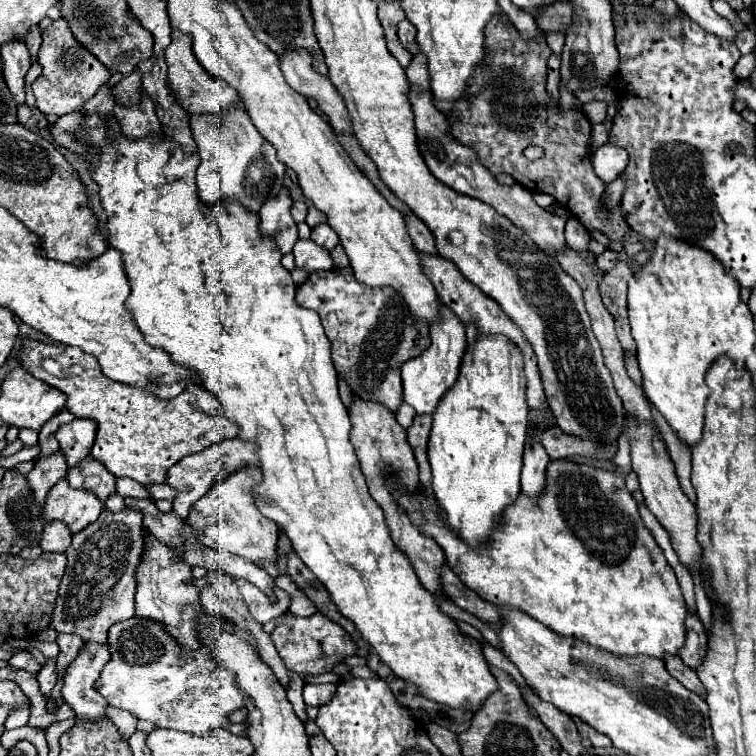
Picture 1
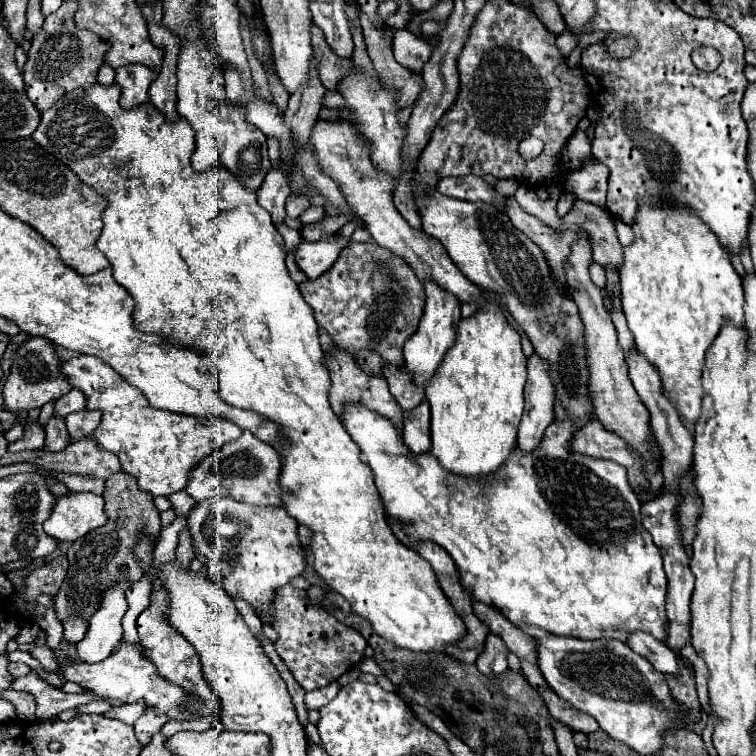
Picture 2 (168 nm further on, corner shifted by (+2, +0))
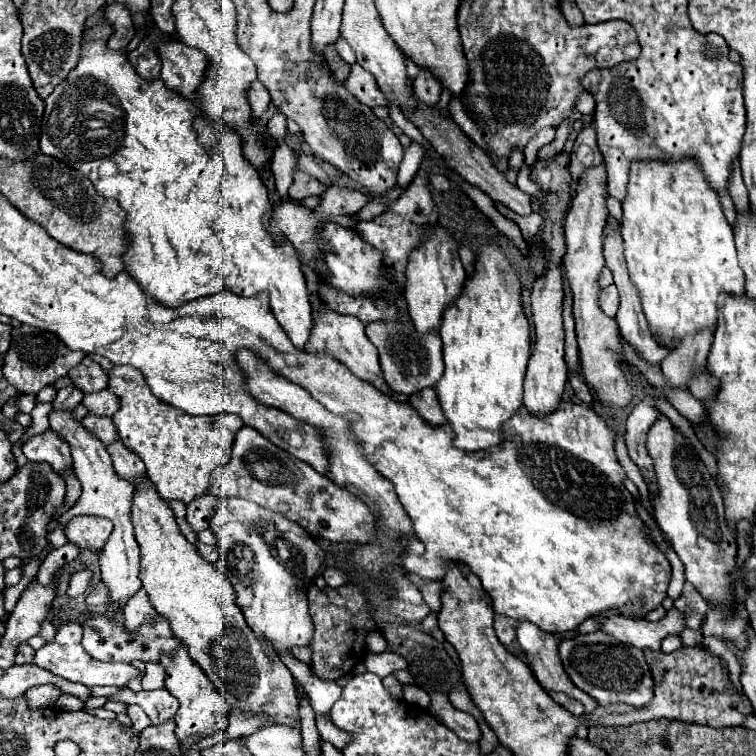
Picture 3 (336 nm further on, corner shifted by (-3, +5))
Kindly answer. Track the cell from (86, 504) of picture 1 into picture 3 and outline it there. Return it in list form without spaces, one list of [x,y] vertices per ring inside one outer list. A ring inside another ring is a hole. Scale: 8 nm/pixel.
[[[74,516],[66,524],[64,532],[72,544],[88,548],[92,552],[100,552],[112,532],[112,522],[100,516]]]

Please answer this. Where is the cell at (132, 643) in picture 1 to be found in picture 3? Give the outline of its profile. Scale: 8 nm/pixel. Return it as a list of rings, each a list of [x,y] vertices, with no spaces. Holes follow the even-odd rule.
[[[64,624],[58,628],[58,634],[54,638],[54,642],[46,644],[44,648],[40,648],[36,654],[34,654],[34,662],[36,666],[40,668],[46,668],[50,670],[52,674],[60,676],[60,678],[66,678],[70,682],[80,682],[84,686],[118,686],[118,688],[124,688],[132,678],[138,678],[140,676],[140,670],[134,668],[132,664],[124,664],[124,662],[100,662],[100,660],[94,660],[92,656],[86,654],[86,650],[82,648],[80,644],[82,640],[82,626],[80,624]]]

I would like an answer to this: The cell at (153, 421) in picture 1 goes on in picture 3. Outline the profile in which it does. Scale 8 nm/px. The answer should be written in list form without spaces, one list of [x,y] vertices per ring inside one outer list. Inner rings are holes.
[[[116,364],[112,370],[108,370],[108,390],[112,394],[116,394],[120,400],[120,410],[112,416],[112,422],[118,430],[118,438],[128,450],[132,448],[142,458],[142,462],[146,464],[148,478],[156,486],[158,494],[164,500],[182,500],[184,504],[194,500],[198,494],[204,494],[206,488],[210,486],[212,470],[216,470],[218,466],[222,466],[230,458],[234,436],[244,426],[244,422],[238,416],[230,414],[230,430],[228,430],[224,426],[224,418],[228,418],[228,416],[224,416],[224,414],[220,414],[220,416],[190,416],[166,402],[160,402],[146,386],[140,370],[132,368],[132,366]]]

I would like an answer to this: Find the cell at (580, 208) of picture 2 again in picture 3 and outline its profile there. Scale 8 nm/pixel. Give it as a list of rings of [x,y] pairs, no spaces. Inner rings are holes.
[[[590,124],[588,128],[584,128],[576,142],[574,148],[570,152],[570,172],[572,174],[572,197],[576,196],[576,188],[578,188],[578,179],[586,168],[599,165],[604,162],[598,144],[596,144],[596,132],[594,126]]]

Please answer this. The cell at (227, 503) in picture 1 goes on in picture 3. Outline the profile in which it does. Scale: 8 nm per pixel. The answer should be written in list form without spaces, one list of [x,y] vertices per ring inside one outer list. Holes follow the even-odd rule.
[[[244,498],[222,500],[210,522],[210,530],[216,536],[216,550],[220,554],[216,568],[234,586],[236,604],[248,626],[260,638],[266,638],[276,652],[306,646],[314,632],[306,592],[324,560],[324,552],[316,540],[296,526],[296,522],[288,522],[284,514],[276,514]]]

